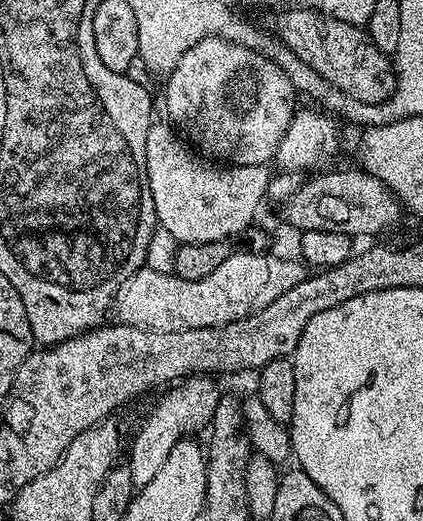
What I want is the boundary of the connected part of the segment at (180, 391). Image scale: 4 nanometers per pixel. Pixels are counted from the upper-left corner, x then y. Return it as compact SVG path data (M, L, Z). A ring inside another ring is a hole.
M193 374L173 383L163 393L165 396L157 402L152 413L145 418L144 425L133 438L132 449L129 452L127 449L126 452L126 466L130 470L133 489L144 488L146 482L150 482L150 478L154 478L158 470L162 470L166 458L170 458L170 450L174 450L178 441L196 434L192 432L200 432L203 428L205 431L211 425L214 410L220 407L222 399L219 386L212 380L215 379L208 374Z

